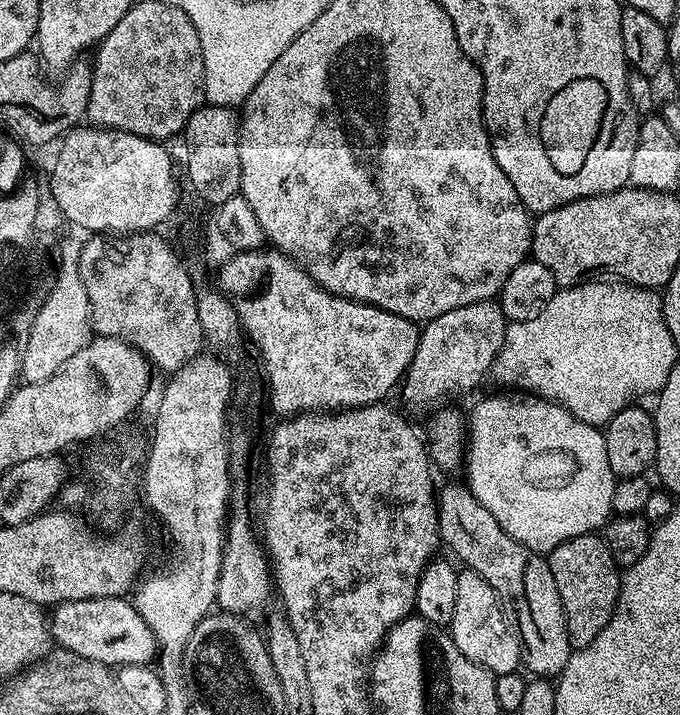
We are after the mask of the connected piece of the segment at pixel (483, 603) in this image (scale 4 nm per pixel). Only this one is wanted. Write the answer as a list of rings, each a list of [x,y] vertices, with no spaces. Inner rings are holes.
[[[458,571],[458,598],[454,601],[454,618],[450,625],[452,640],[475,664],[481,664],[496,676],[510,674],[521,667],[520,641],[510,630],[510,620],[496,595],[494,586],[482,574]]]

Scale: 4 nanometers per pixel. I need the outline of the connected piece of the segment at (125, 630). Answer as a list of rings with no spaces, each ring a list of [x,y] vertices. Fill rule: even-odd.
[[[122,596],[71,600],[55,605],[50,612],[50,631],[61,649],[109,666],[151,665],[158,656],[150,626],[146,626],[142,614],[138,614],[135,603]]]

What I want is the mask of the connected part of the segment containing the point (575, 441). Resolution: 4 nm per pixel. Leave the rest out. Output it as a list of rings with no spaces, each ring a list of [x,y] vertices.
[[[535,394],[488,396],[472,408],[466,420],[466,487],[494,514],[494,522],[522,546],[532,552],[553,552],[562,542],[596,534],[613,515],[612,499],[616,480],[606,458],[603,431],[595,423],[587,424],[561,405]]]

